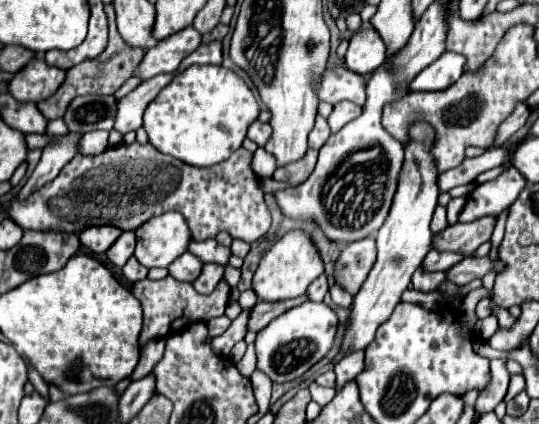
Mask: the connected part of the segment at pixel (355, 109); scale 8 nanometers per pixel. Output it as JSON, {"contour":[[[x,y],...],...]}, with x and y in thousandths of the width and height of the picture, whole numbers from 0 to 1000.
{"contour":[[[647,238],[625,243],[625,248],[618,252],[618,267],[610,271],[610,300],[614,300],[614,309],[618,309],[618,314],[629,309],[640,290],[655,285],[659,276],[666,276],[670,262],[673,262],[673,257],[670,257],[666,248],[659,248],[659,243],[647,243]]]}

